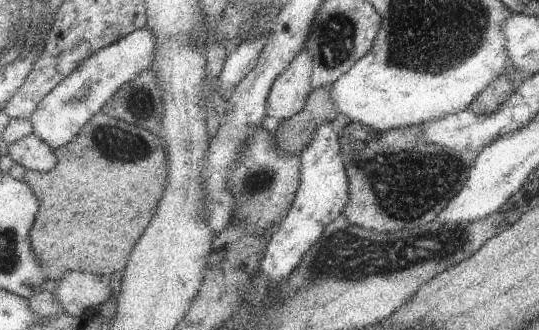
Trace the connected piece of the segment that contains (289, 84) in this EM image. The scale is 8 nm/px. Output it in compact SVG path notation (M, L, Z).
M305 48L274 82L267 116L273 116L281 122L302 112L314 90L312 73L313 60Z

